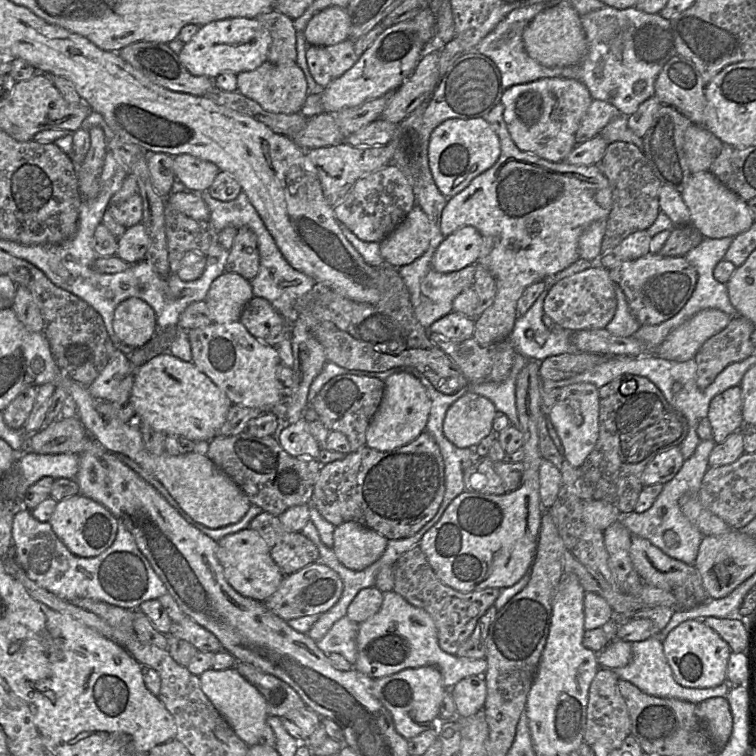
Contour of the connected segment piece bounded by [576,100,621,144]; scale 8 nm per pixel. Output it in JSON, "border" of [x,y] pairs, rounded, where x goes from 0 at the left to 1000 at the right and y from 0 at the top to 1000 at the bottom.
{"border":[[[784,132],[763,172],[763,190],[788,181],[811,156],[820,151],[820,147],[804,134]]]}

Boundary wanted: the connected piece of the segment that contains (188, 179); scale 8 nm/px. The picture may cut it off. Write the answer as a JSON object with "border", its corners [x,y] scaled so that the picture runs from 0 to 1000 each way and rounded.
{"border":[[[238,204],[229,210],[233,237],[253,254],[274,253],[292,228],[283,216],[251,204]]]}

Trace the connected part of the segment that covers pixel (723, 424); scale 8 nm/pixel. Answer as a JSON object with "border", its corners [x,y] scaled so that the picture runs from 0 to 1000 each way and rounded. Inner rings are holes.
{"border":[[[979,511],[966,512],[942,526],[935,553],[939,558],[943,583],[950,587],[972,570],[981,569],[981,517]]]}

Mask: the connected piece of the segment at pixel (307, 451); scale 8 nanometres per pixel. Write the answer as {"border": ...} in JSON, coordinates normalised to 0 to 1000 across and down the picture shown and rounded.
{"border":[[[402,553],[377,565],[368,577],[372,591],[392,606],[419,607],[425,590],[410,573]]]}

